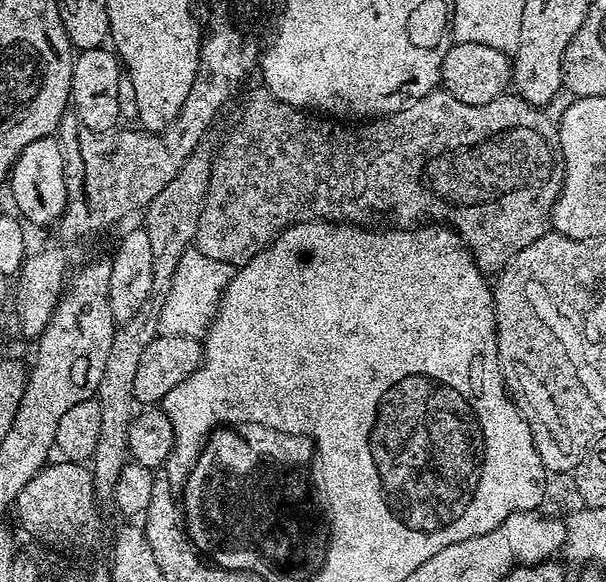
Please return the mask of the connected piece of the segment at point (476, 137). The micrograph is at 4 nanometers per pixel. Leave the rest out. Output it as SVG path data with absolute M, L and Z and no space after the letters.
M257 87L248 97L236 126L229 131L221 143L220 149L215 150L210 171L210 187L206 191L206 199L202 207L202 215L196 232L195 248L206 255L206 259L218 259L222 263L241 266L254 255L258 255L275 237L288 229L291 225L311 219L313 221L331 221L333 223L347 223L349 225L363 226L364 209L376 217L385 217L387 224L392 227L412 227L425 219L436 223L443 223L456 230L466 247L472 252L472 258L485 275L499 274L505 265L509 265L518 253L530 247L534 239L542 239L552 229L552 212L556 200L564 187L564 156L560 146L560 130L557 122L552 121L543 108L523 101L515 92L505 92L503 97L490 99L490 103L467 106L459 102L454 95L445 91L433 91L404 105L396 113L389 113L387 117L377 117L365 120L363 123L345 123L340 119L329 119L324 115L313 115L311 112L297 109L290 103L282 103L272 93L263 87Z

